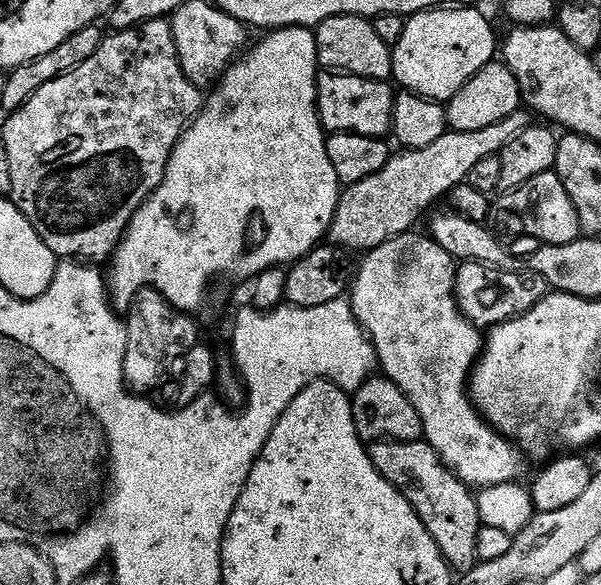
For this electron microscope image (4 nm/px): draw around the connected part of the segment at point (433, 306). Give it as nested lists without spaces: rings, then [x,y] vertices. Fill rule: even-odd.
[[[416,233],[386,240],[386,244],[363,255],[364,263],[358,266],[350,286],[354,316],[376,349],[376,361],[383,377],[398,384],[406,400],[414,404],[422,420],[423,441],[438,452],[445,468],[469,488],[516,482],[520,474],[521,451],[481,418],[470,397],[470,375],[480,356],[482,334],[465,320],[456,303],[457,259],[451,258],[446,248],[439,246],[427,233]]]

